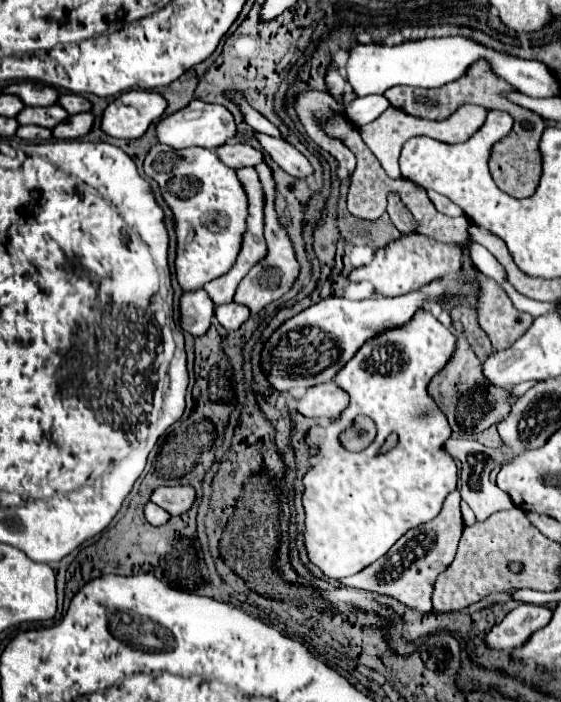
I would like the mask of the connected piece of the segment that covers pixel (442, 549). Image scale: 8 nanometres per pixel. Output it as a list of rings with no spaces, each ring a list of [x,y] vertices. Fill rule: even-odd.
[[[458,490],[451,492],[443,503],[441,513],[427,525],[421,525],[419,529],[407,531],[391,549],[385,557],[381,557],[377,563],[371,567],[359,571],[357,575],[341,579],[343,585],[357,587],[357,589],[367,589],[373,593],[381,595],[391,595],[397,597],[401,603],[419,609],[419,611],[431,611],[431,595],[433,595],[433,585],[437,581],[437,575],[443,573],[449,563],[455,557],[457,543],[463,533],[463,519],[460,510],[461,495]]]

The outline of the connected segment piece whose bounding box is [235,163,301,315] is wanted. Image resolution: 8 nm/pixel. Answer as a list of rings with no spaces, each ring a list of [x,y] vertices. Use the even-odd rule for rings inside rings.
[[[261,163],[255,167],[257,173],[259,173],[259,179],[265,187],[265,239],[269,243],[269,255],[257,265],[253,267],[253,271],[249,271],[249,275],[239,283],[237,287],[237,295],[235,295],[235,301],[249,307],[251,313],[259,313],[263,307],[267,307],[269,303],[281,299],[297,281],[299,277],[299,271],[301,271],[301,265],[297,261],[297,253],[293,249],[293,241],[287,233],[287,229],[279,223],[279,215],[275,211],[275,179],[273,179],[273,171],[267,163]]]

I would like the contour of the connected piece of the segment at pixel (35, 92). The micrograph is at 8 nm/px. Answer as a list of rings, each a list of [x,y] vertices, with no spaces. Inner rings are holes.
[[[15,83],[3,89],[3,93],[13,93],[17,97],[21,97],[23,103],[31,105],[31,107],[41,107],[41,105],[55,105],[59,99],[59,91],[55,87],[49,87],[45,83]]]

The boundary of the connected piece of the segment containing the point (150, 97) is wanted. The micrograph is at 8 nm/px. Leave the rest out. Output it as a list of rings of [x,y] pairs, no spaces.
[[[127,91],[121,93],[103,115],[103,131],[111,137],[137,139],[151,123],[159,121],[167,109],[163,95],[153,91]]]

